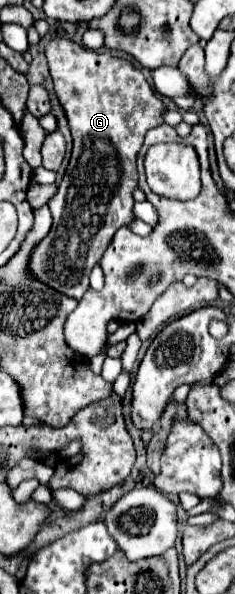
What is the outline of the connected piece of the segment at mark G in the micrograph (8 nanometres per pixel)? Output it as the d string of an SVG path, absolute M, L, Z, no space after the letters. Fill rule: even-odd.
M55 37L51 43L47 43L45 55L49 61L57 97L65 107L69 119L69 127L73 135L73 153L65 177L57 193L49 201L49 209L53 213L53 227L49 235L35 247L29 269L37 279L47 283L49 287L69 297L81 299L89 287L89 273L105 253L105 247L111 243L115 231L135 219L133 217L133 203L135 203L133 189L137 187L135 159L143 145L145 133L153 127L163 125L163 115L167 113L167 107L155 95L151 85L145 81L143 73L117 55L103 53L103 51L97 53L93 49L87 49L75 41L61 39L61 37ZM111 145L117 155L117 161L113 165L111 165Z

